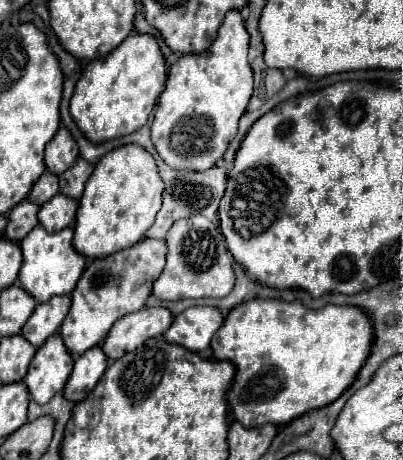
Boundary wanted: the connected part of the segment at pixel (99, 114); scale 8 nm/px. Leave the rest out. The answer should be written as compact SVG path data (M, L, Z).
M131 34L115 52L87 64L71 98L71 118L93 144L127 136L147 124L165 80L167 68L157 40L149 34Z

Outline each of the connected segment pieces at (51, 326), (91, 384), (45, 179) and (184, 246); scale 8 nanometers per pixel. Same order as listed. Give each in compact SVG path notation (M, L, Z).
M55 296L47 304L37 304L31 318L25 322L21 334L39 348L51 334L57 334L61 328L63 318L71 308L69 296Z
M99 346L89 348L81 356L75 358L75 366L71 372L71 378L67 380L63 388L63 396L69 402L79 402L91 394L99 378L103 376L107 368L107 358Z
M45 172L31 188L27 200L33 200L37 206L45 204L49 198L53 198L59 192L59 178L55 174Z
M203 216L183 218L173 224L165 236L167 264L155 280L151 294L159 300L183 300L183 298L223 298L233 290L233 256L227 254L223 234L217 222Z

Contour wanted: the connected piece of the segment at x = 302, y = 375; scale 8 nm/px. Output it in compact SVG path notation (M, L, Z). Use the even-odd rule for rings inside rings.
M249 300L235 306L223 320L219 332L211 340L211 350L215 360L227 360L235 366L235 378L227 392L227 406L233 418L251 428L253 422L257 426L263 424L287 424L305 412L323 408L337 400L339 394L355 380L363 362L371 350L371 322L365 312L353 306L335 306L327 304L321 310L305 308L299 300L283 302L283 300Z

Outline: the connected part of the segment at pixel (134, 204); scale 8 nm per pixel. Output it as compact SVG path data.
M135 144L115 148L105 154L95 166L85 184L85 192L79 198L75 218L75 250L87 258L109 256L131 244L137 244L155 222L161 208L163 180L157 174L151 154Z

